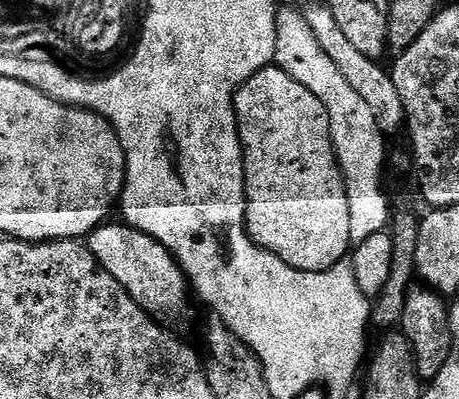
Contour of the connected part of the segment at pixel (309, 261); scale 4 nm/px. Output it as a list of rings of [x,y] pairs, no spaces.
[[[270,66],[259,70],[247,83],[241,85],[237,95],[233,97],[233,109],[237,115],[237,134],[241,137],[241,152],[245,155],[245,229],[249,236],[261,248],[266,248],[271,254],[275,254],[287,266],[304,272],[326,272],[331,266],[342,263],[350,255],[354,247],[351,238],[351,202],[345,189],[345,178],[341,173],[341,167],[337,165],[337,155],[331,142],[331,122],[327,118],[327,110],[307,86],[299,86],[291,74],[287,74],[282,68]]]

